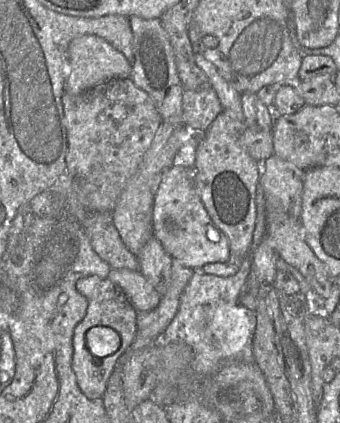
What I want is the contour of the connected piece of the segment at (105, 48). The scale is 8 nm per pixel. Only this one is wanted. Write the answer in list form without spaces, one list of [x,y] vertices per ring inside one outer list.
[[[84,35],[73,39],[69,45],[70,67],[65,81],[65,91],[80,95],[89,89],[116,78],[130,78],[132,64],[105,39]]]

